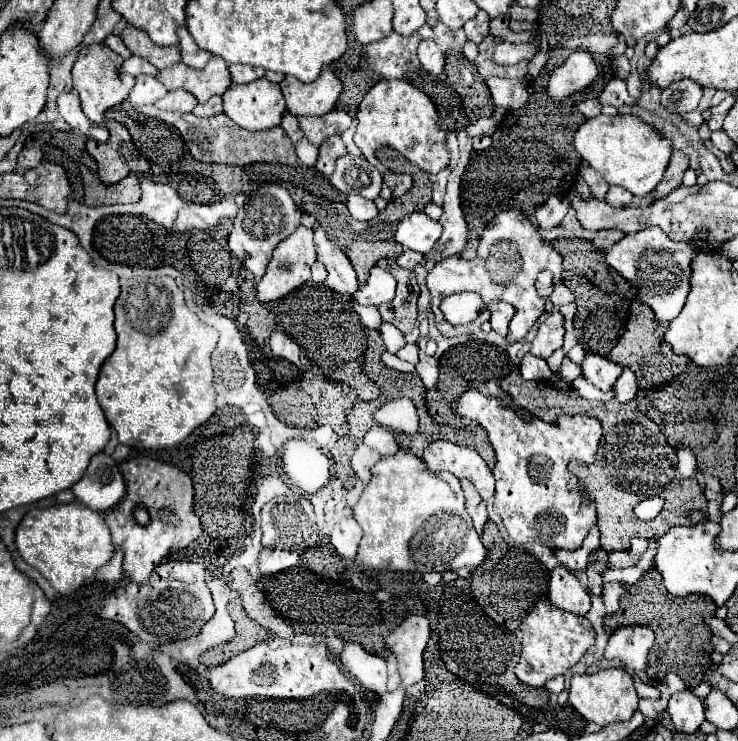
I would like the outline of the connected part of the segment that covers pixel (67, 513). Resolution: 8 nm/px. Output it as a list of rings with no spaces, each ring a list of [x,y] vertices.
[[[78,501],[28,511],[16,527],[18,555],[62,595],[76,593],[114,555],[110,531],[100,513]]]

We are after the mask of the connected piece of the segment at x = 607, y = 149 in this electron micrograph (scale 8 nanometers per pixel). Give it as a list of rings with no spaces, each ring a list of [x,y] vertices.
[[[598,115],[586,119],[574,135],[574,149],[592,169],[596,169],[606,179],[608,185],[622,185],[636,197],[644,197],[656,189],[656,183],[662,181],[672,155],[668,139],[632,115]]]

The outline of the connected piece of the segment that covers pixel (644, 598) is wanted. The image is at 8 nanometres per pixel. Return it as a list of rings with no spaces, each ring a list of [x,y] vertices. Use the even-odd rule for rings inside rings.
[[[650,569],[648,573],[644,573],[638,583],[628,587],[628,591],[630,591],[628,625],[650,625],[650,629],[656,633],[656,643],[650,653],[650,675],[658,679],[658,675],[674,671],[678,677],[686,681],[688,687],[696,687],[702,677],[700,671],[712,665],[712,659],[710,659],[712,631],[704,623],[704,617],[710,617],[716,611],[716,605],[712,605],[712,599],[696,597],[696,595],[680,599],[680,597],[668,595],[662,583],[662,577],[656,569]]]

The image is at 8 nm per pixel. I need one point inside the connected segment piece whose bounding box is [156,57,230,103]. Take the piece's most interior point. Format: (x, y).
(214, 79)

